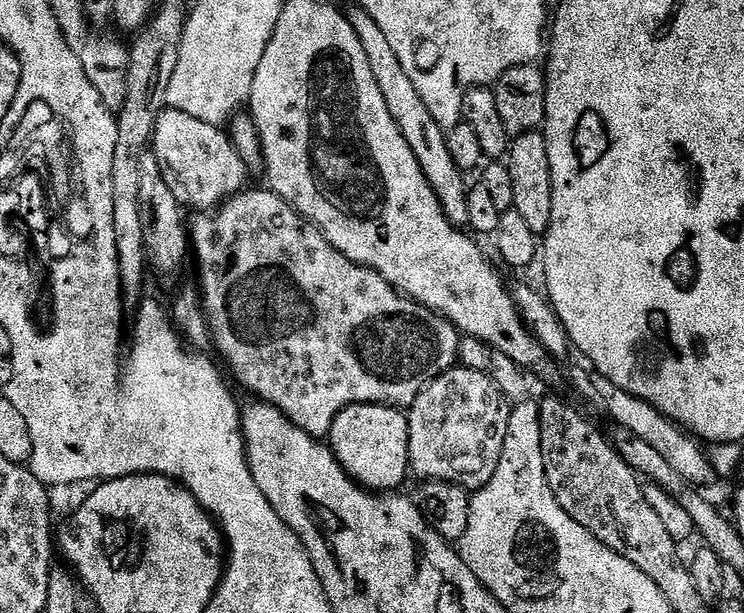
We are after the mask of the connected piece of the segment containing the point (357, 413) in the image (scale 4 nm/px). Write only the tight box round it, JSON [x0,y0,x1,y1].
[327,404,398,490]

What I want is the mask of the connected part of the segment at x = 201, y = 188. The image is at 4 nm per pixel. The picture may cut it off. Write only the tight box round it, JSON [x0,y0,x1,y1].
[150,108,245,210]

